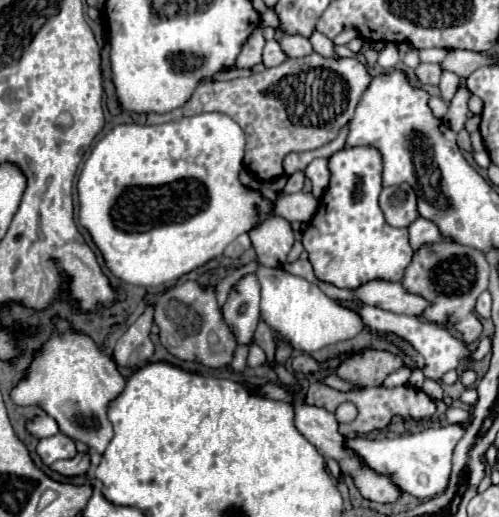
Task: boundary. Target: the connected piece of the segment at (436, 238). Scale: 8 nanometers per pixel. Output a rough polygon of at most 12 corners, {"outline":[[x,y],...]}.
{"outline":[[418,218],[408,228],[410,246],[450,242],[434,222]]}

